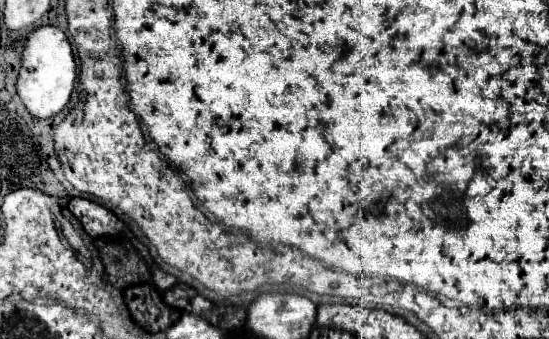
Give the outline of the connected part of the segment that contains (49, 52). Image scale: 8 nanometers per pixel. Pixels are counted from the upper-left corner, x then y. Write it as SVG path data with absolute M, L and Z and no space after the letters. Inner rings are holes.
M40 26L26 36L22 66L16 80L16 94L24 102L26 110L36 118L56 116L70 100L76 80L76 62L66 34L56 26Z

